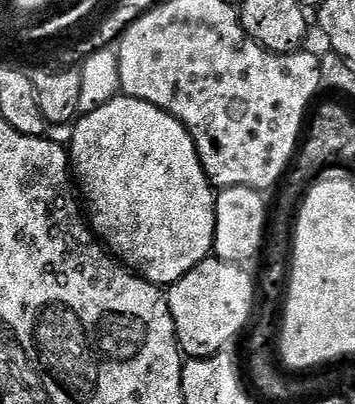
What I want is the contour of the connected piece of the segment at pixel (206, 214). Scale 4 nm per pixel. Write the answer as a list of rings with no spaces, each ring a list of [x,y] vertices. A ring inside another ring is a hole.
[[[120,94],[116,99],[107,101],[107,105],[103,105],[94,111],[84,112],[84,114],[76,120],[72,130],[73,129],[73,140],[67,143],[67,150],[69,152],[72,178],[79,188],[80,198],[87,208],[87,222],[98,240],[100,240],[128,270],[140,275],[142,279],[145,279],[149,283],[172,285],[178,283],[191,269],[195,269],[195,265],[199,265],[204,259],[210,258],[213,250],[213,240],[217,234],[215,188],[213,184],[209,182],[208,177],[205,176],[205,170],[201,164],[201,159],[197,156],[197,150],[193,144],[192,137],[189,135],[188,129],[186,129],[176,117],[167,114],[165,111],[160,111],[155,105],[151,105],[147,101],[139,101],[138,99],[132,99],[129,95]]]

